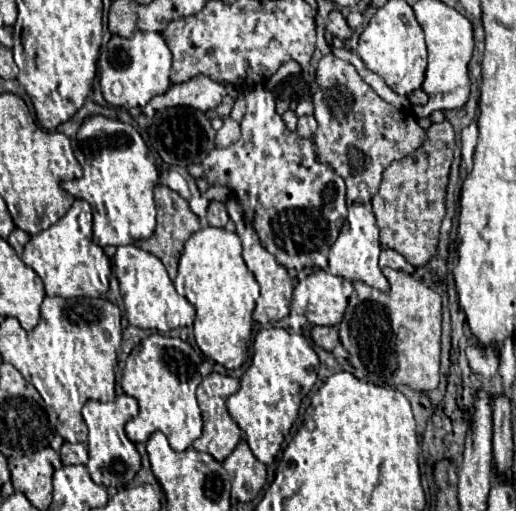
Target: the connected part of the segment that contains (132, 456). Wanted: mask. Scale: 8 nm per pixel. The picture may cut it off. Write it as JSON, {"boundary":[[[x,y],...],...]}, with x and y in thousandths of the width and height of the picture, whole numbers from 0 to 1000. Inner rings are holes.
{"boundary":[[[246,771],[229,773],[223,787],[184,787],[172,783],[161,795],[161,818],[172,834],[172,904],[169,920],[184,947],[196,947],[203,955],[227,955],[234,959],[242,947],[258,939],[266,920],[273,916],[273,896],[262,877],[262,869],[242,853],[242,826],[266,812],[269,795],[266,783]]]}

